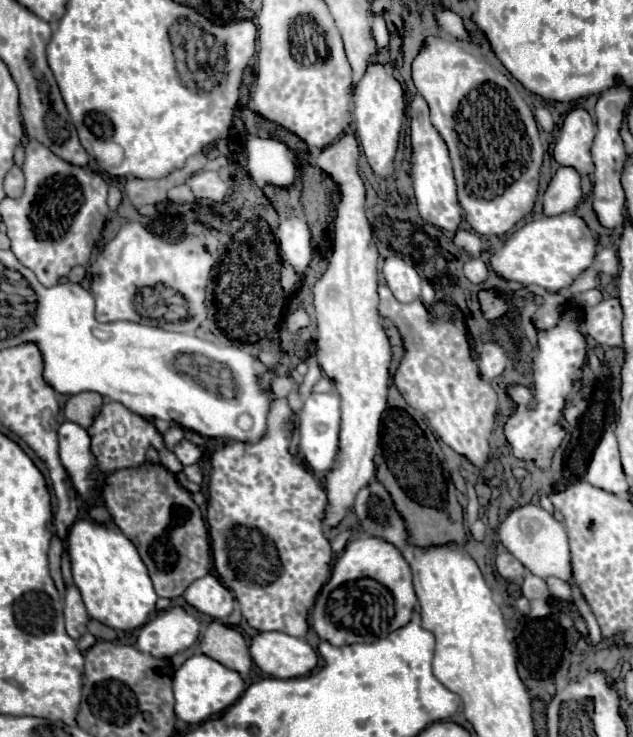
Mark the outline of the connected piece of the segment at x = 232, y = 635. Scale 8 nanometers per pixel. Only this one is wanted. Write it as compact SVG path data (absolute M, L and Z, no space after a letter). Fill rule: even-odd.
M214 621L206 627L204 639L200 641L200 653L212 657L214 661L240 673L242 677L250 673L252 659L248 655L248 645L244 637L224 623Z

